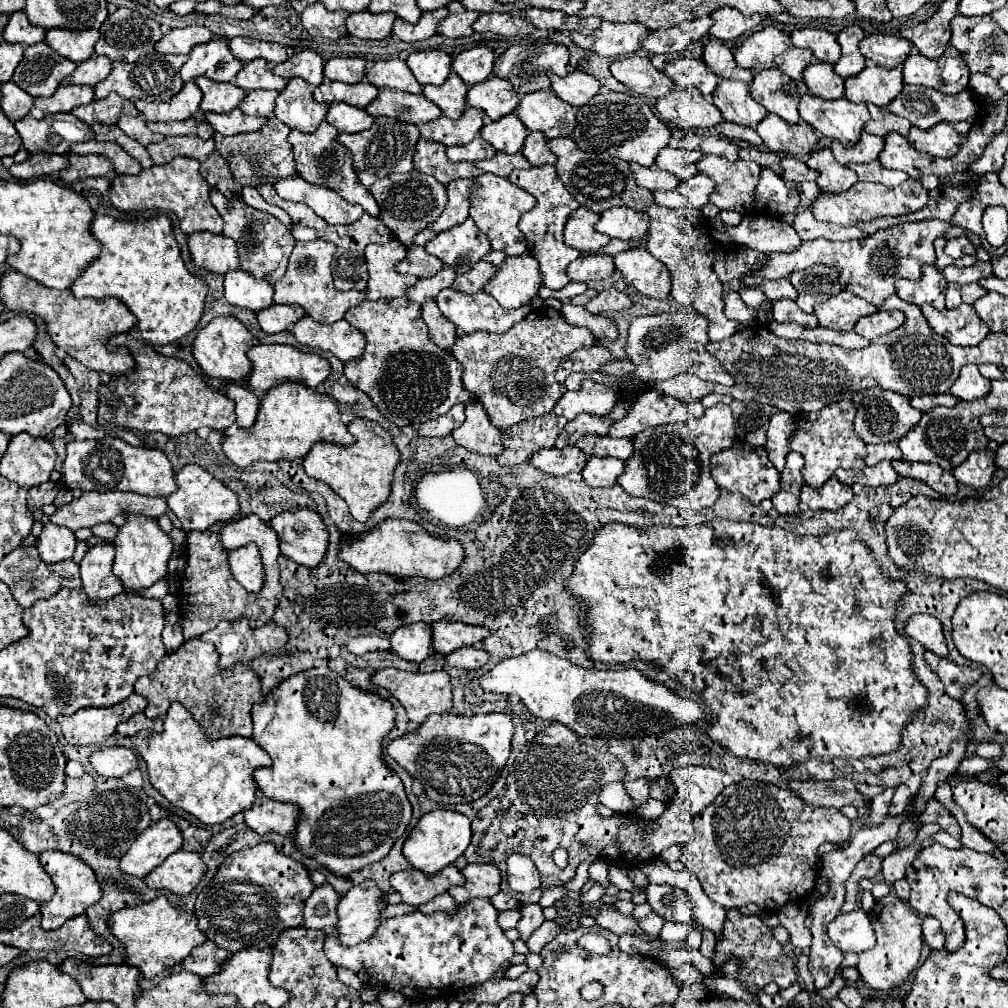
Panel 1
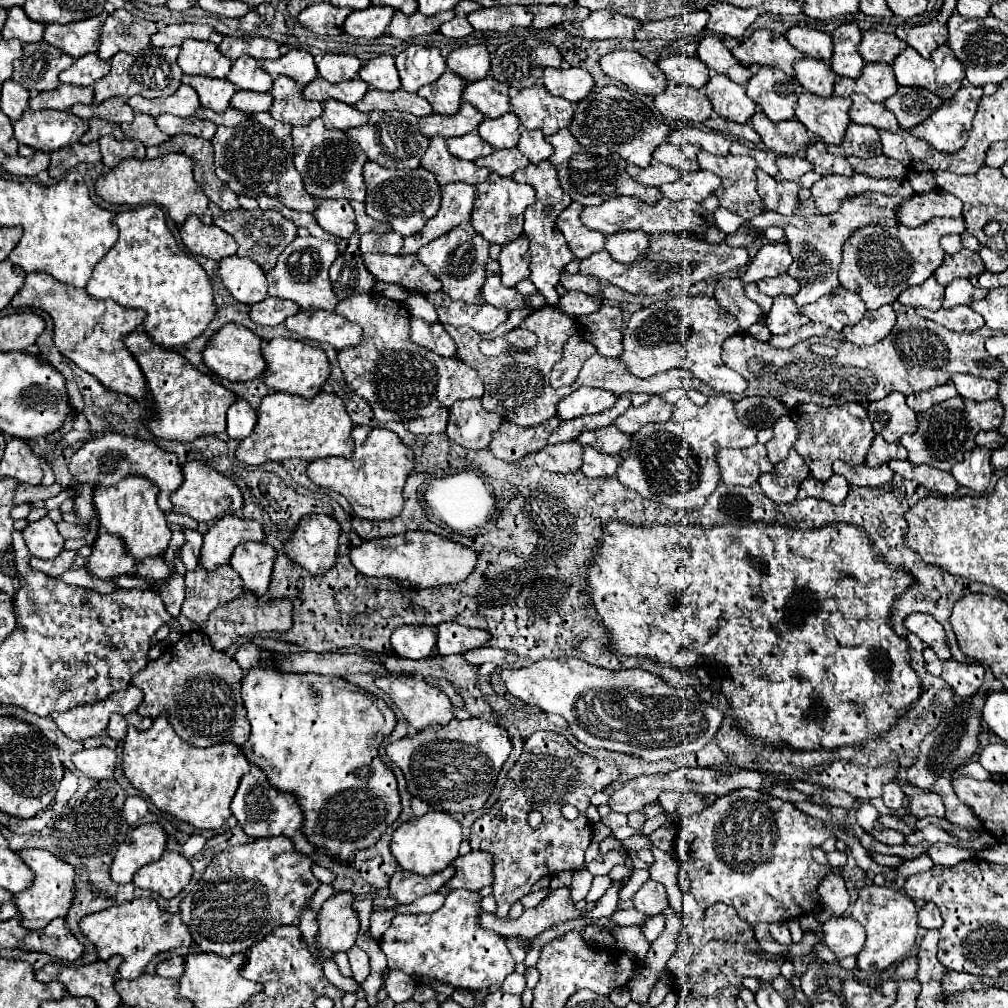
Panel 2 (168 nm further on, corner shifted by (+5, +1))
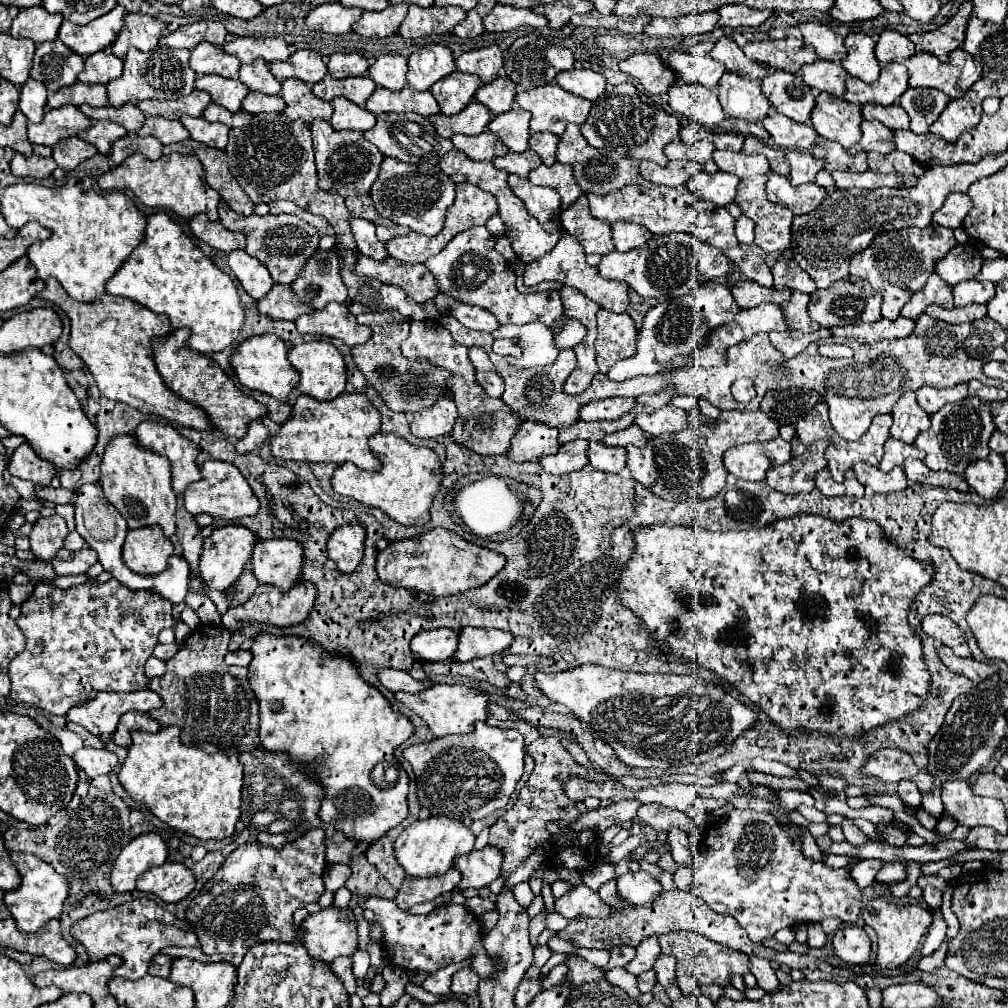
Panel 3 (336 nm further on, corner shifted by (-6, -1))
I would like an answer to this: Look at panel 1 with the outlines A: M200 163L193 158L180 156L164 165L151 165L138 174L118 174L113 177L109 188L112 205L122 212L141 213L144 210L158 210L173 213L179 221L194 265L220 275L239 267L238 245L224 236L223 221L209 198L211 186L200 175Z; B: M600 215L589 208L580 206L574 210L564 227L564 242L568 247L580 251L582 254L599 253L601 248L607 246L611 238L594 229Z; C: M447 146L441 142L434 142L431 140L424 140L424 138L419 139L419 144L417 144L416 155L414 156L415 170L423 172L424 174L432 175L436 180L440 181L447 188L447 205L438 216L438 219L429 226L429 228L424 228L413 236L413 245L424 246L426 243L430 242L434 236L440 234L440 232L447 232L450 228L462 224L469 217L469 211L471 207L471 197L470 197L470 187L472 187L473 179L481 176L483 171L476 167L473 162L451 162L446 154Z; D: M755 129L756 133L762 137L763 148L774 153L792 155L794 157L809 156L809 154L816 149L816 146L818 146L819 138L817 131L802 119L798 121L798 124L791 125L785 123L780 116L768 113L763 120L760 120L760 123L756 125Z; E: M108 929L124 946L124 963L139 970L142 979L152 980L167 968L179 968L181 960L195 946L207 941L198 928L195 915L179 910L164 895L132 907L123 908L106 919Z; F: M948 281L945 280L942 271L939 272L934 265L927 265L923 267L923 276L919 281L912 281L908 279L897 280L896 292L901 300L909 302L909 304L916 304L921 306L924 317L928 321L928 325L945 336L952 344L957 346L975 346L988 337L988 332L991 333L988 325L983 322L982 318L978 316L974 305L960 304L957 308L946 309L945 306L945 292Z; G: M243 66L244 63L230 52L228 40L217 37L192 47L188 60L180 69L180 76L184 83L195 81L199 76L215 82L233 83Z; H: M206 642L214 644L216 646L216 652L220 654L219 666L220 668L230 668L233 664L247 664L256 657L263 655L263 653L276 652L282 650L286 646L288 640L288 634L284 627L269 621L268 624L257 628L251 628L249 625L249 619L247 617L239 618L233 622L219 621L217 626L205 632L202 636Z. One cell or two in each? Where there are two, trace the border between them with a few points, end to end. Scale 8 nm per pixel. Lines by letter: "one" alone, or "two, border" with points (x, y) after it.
A: two, border (222, 233), (200, 230), (187, 235)
B: one
C: two, border (472, 179), (461, 177), (445, 185)
D: one
E: one
F: two, border (921, 307), (924, 303), (927, 303), (937, 309), (945, 309)
G: one
H: one

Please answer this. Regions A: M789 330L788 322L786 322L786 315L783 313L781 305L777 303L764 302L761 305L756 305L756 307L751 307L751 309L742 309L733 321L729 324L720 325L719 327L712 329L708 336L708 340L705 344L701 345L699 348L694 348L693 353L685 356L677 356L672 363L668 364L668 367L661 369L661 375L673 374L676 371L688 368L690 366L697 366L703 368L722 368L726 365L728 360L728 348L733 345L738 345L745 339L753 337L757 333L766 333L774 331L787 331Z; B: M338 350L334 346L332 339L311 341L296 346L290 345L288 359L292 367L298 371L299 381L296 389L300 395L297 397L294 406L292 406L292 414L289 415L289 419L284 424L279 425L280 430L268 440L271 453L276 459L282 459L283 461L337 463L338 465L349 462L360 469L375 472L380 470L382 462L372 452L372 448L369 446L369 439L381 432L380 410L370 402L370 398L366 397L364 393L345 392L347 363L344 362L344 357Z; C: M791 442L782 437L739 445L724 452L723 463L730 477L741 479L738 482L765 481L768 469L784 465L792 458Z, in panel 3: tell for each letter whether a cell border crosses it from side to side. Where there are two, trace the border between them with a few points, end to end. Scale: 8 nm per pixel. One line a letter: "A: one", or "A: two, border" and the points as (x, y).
A: one
B: two, border (344, 392), (329, 400), (319, 400), (309, 394), (300, 394)
C: one

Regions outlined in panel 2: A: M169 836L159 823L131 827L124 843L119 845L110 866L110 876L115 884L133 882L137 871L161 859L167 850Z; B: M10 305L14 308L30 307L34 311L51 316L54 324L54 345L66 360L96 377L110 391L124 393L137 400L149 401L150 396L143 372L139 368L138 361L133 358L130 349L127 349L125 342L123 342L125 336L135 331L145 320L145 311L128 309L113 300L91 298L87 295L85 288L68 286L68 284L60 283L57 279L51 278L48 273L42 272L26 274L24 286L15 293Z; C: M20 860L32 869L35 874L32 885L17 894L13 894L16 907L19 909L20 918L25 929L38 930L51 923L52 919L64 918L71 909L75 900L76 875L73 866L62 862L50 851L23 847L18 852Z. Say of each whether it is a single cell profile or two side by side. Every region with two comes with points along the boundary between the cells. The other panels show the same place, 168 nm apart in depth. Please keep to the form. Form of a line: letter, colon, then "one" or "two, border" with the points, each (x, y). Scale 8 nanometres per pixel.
A: one
B: one
C: one

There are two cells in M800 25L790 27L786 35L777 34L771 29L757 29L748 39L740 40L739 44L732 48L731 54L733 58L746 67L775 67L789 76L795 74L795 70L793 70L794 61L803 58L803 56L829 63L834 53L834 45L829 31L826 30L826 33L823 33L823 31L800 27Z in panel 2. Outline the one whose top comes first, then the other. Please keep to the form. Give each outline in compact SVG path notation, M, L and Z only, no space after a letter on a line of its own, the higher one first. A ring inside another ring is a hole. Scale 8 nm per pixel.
M801 24L790 27L784 35L790 45L797 48L804 56L830 62L834 53L834 45L829 31L817 31L809 27L800 27Z
M757 29L745 40L732 48L731 54L746 67L775 67L789 76L794 76L793 63L803 58L804 54L790 45L784 35L771 29Z

